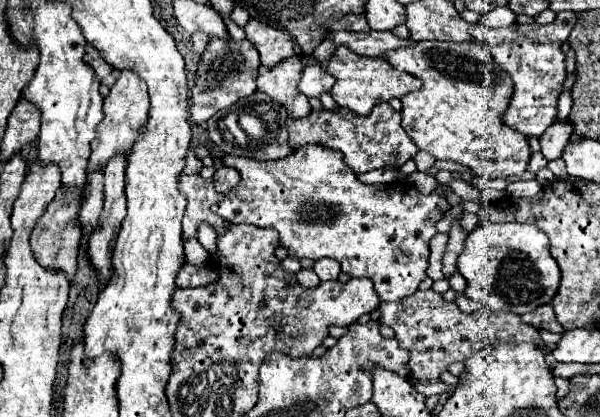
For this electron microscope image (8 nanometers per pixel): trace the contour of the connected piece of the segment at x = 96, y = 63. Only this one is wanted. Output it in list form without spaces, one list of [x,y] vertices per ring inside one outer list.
[[[87,51],[87,53],[83,55],[83,61],[95,69],[95,73],[97,73],[97,77],[99,77],[99,81],[101,81],[103,85],[111,87],[111,85],[115,83],[115,71],[113,71],[113,67],[107,65],[107,61],[103,61],[97,53]]]

